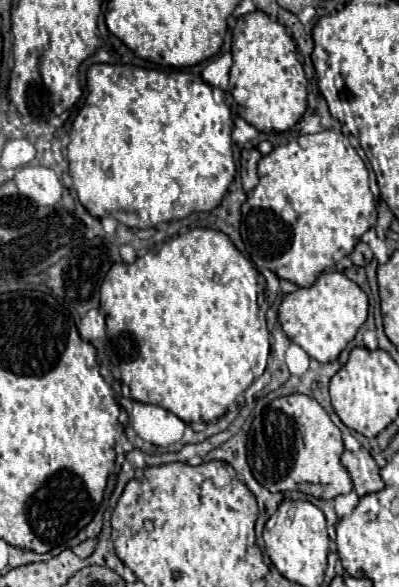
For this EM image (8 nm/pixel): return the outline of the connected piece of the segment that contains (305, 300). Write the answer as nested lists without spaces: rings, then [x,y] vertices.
[[[331,270],[319,274],[313,286],[297,288],[295,292],[285,294],[279,306],[279,322],[289,340],[299,344],[311,358],[317,362],[331,362],[341,354],[347,342],[355,338],[357,330],[367,320],[367,312],[367,294],[343,272]]]

